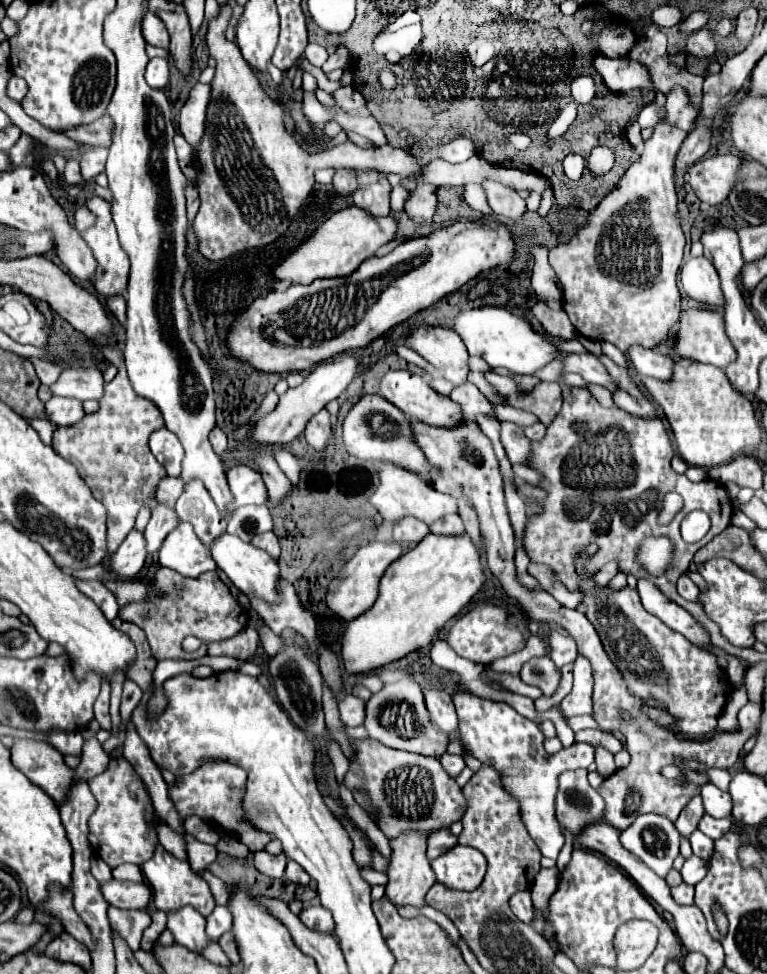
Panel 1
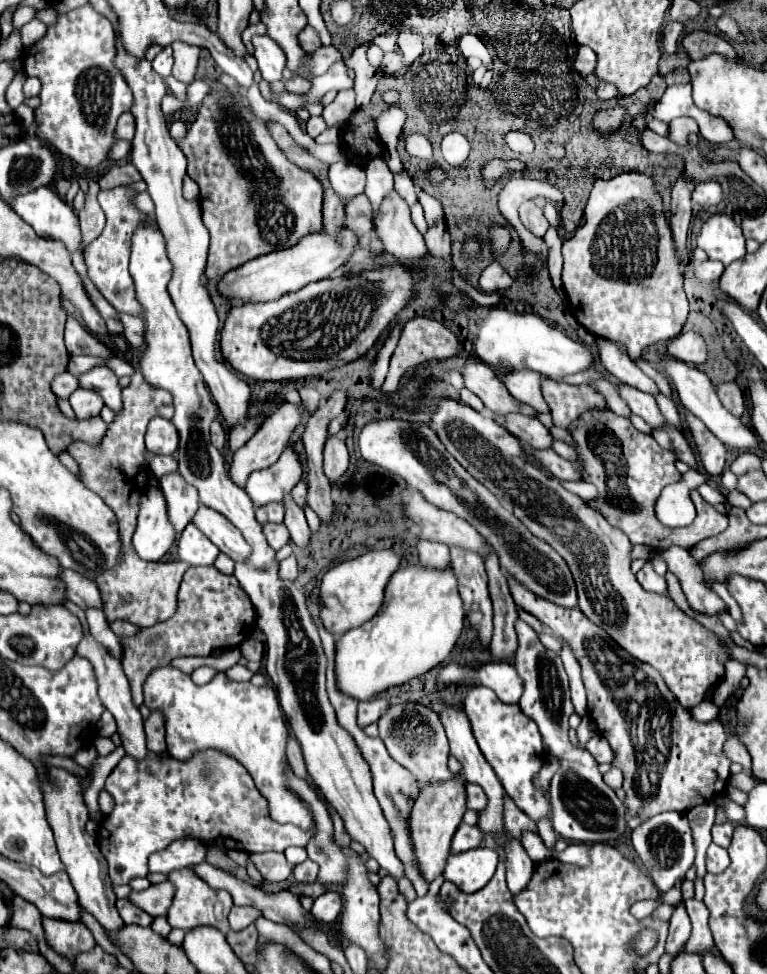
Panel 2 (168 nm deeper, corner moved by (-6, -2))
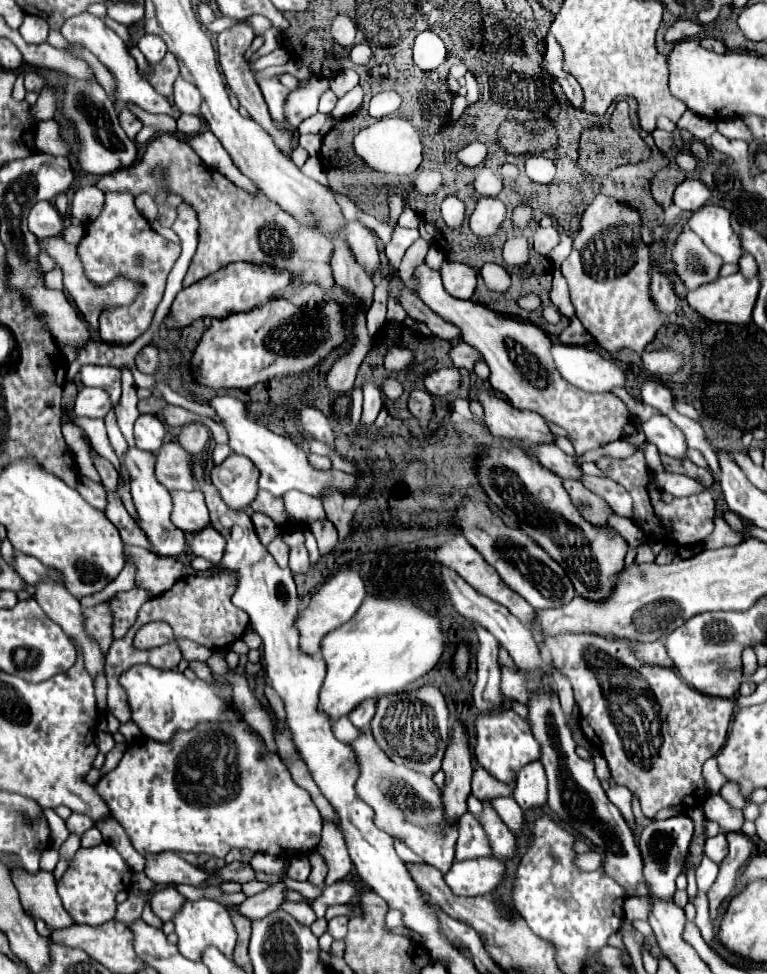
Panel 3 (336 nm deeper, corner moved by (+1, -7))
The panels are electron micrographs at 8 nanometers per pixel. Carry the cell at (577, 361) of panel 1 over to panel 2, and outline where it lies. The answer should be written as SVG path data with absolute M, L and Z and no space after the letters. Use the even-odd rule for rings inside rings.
M616 383L616 389L618 389L620 397L628 403L630 411L640 415L650 427L658 427L658 425L664 423L664 417L660 415L658 407L656 407L654 395L638 391L638 389L634 389L630 385L624 385L624 383Z

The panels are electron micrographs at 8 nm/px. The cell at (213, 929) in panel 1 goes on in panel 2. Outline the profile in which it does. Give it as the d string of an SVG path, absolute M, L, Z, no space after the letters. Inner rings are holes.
M232 907L228 915L228 923L232 931L240 931L248 927L250 923L254 923L256 917L260 917L260 911L256 911L254 907Z

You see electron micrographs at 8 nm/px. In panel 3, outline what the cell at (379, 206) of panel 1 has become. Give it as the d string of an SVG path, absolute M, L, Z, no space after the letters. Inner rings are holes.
M421 264L413 276L419 284L419 298L433 312L457 324L463 330L463 342L475 346L483 354L491 370L489 382L493 390L505 396L513 404L513 408L533 410L541 414L547 422L567 430L577 454L605 446L607 442L615 442L623 436L625 424L633 420L625 402L615 394L587 394L577 386L569 384L565 378L561 378L553 364L553 342L547 332L535 328L535 324L525 320L499 318L485 306L475 304L473 300L459 300L449 296L443 290L441 276L435 270L427 268L427 264Z

